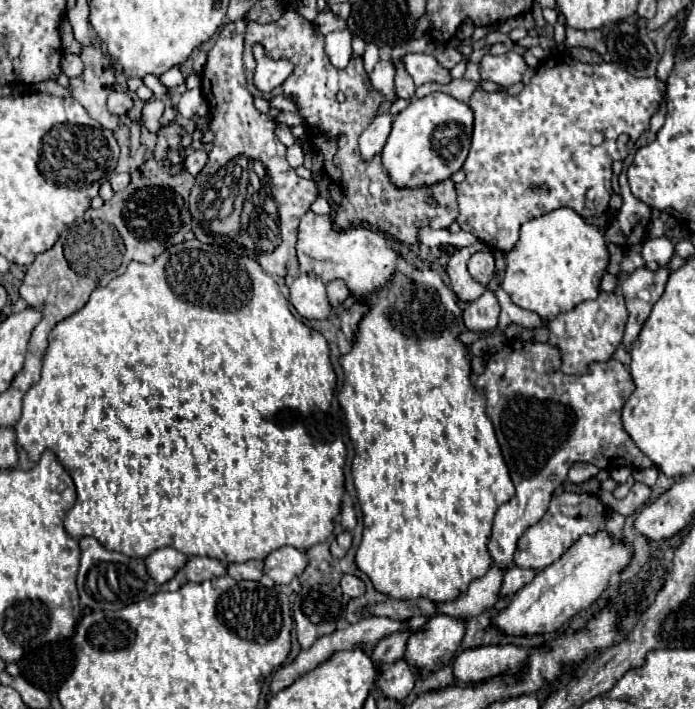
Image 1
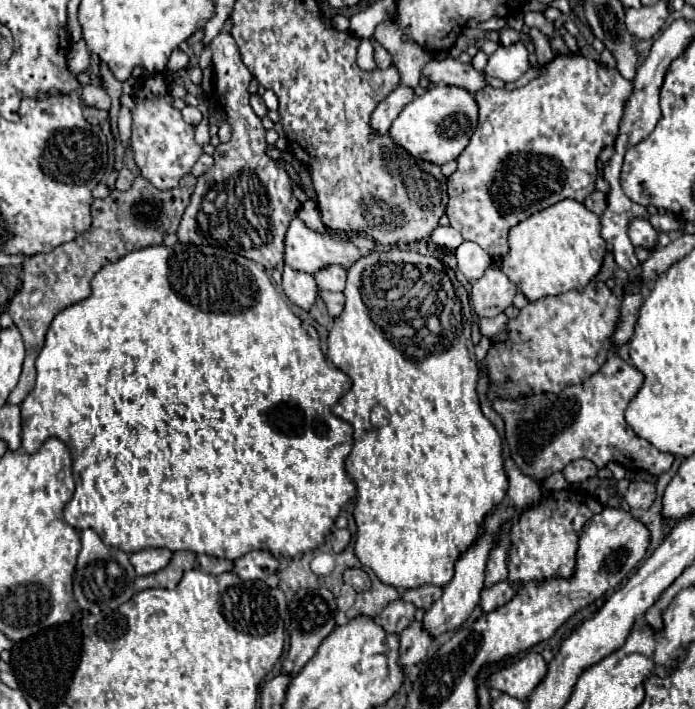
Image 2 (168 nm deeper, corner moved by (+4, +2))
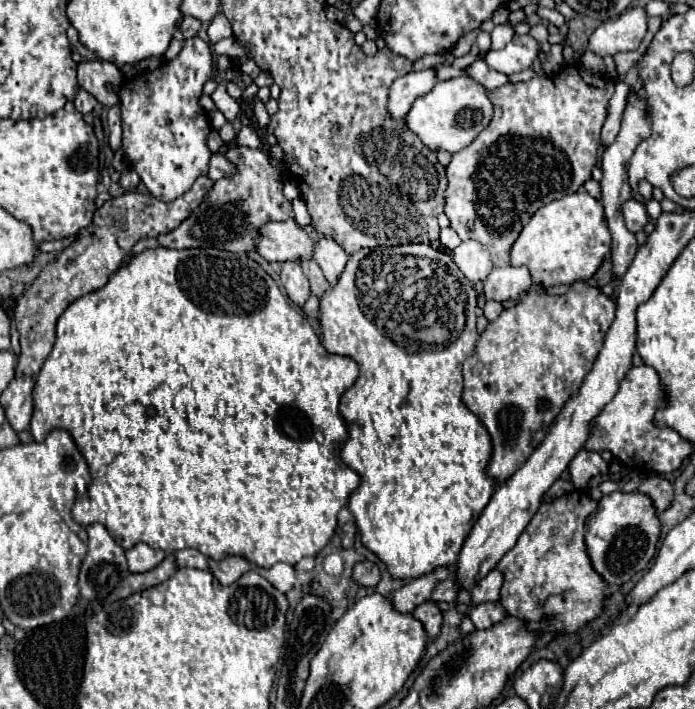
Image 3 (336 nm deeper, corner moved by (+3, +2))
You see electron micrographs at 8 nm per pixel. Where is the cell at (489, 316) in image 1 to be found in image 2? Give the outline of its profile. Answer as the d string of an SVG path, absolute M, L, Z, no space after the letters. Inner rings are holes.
M487 269L481 279L471 285L471 307L477 317L495 317L503 313L517 289L501 269Z

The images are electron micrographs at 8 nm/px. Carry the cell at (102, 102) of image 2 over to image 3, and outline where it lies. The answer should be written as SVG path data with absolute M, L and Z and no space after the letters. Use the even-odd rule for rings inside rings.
M80 89L78 95L74 97L74 105L78 105L76 109L78 109L80 113L90 113L90 111L94 109L94 105L96 105L96 99L94 99L88 91Z

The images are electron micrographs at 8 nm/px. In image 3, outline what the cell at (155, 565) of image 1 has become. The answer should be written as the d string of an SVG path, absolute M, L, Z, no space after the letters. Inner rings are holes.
M138 543L134 545L132 549L126 551L126 559L128 559L128 569L132 573L144 573L144 571L150 571L154 569L156 565L160 565L160 561L164 559L164 551L160 549L152 549L144 543Z

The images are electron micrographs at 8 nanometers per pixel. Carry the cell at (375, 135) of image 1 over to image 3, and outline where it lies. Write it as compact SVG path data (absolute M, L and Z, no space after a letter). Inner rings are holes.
M424 69L424 71L410 71L402 77L398 77L392 87L390 87L390 97L388 97L388 111L396 119L404 119L412 107L412 103L432 91L432 87L438 83L436 71L434 69Z

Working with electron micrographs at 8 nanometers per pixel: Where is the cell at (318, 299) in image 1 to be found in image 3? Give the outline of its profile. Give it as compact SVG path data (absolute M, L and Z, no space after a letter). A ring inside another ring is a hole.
M286 261L286 263L282 263L280 279L282 279L282 287L286 289L288 297L296 305L304 305L306 299L308 299L308 295L310 295L310 283L308 283L306 275L302 273L300 263L298 261Z

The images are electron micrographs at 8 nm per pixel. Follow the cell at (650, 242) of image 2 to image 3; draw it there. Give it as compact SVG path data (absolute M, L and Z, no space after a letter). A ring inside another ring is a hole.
M628 199L624 205L622 205L622 215L624 215L624 221L626 221L626 227L632 231L632 233L638 233L646 223L648 223L648 213L644 209L644 205L638 201L638 199Z

